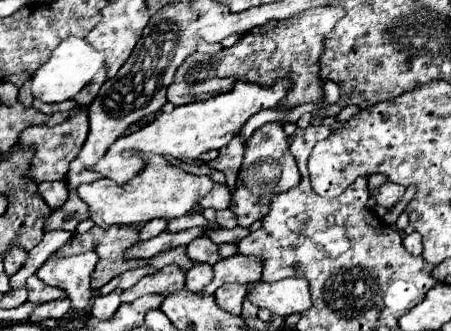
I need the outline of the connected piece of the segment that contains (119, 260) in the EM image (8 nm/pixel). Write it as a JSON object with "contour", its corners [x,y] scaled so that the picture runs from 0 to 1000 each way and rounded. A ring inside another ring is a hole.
{"contour":[[[251,680],[237,698],[224,686],[206,686],[202,698],[180,710],[180,734],[166,734],[166,764],[206,752],[220,770],[215,807],[202,837],[202,867],[215,879],[251,837],[277,825],[282,813],[317,807],[326,789],[277,789],[273,758],[304,734],[304,692],[282,680]]]}

